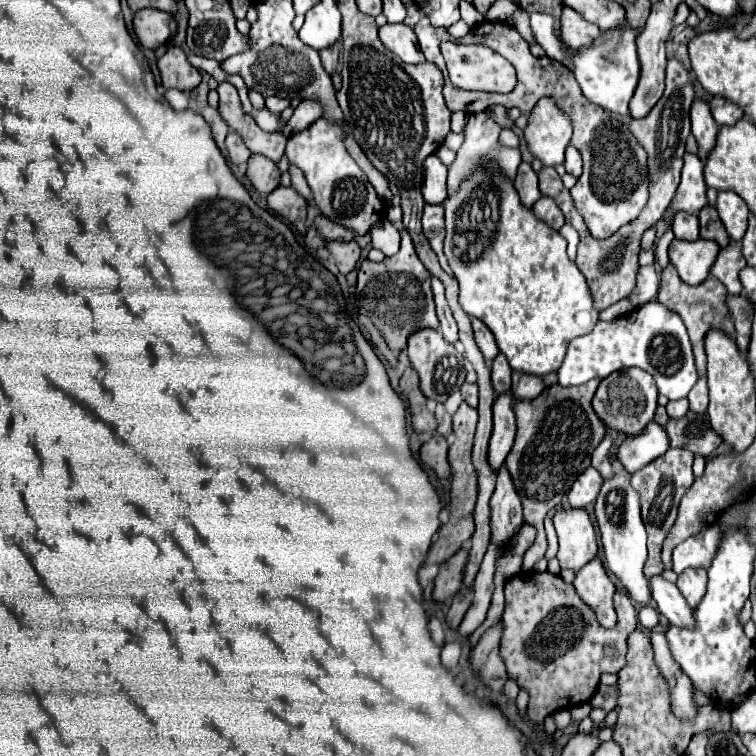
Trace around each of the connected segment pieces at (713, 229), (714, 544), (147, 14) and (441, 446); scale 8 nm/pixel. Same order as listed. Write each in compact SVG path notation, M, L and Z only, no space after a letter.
M714 206L702 208L698 218L700 218L700 238L716 240L720 244L720 248L724 248L730 242L726 230L724 230L724 224L722 224L722 220L720 220Z
M712 524L702 528L702 532L698 532L696 536L690 536L682 544L678 544L672 552L672 570L680 574L684 568L704 566L704 562L712 562L724 532L726 530L722 530L718 524Z
M142 8L134 14L134 32L144 48L156 50L176 34L176 20L172 14L158 8Z
M436 434L430 442L426 442L420 448L420 458L426 466L430 466L438 478L450 478L450 464L448 464L448 440L440 434Z

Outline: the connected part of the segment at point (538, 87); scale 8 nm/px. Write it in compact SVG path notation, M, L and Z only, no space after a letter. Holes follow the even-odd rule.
M422 16L418 20L418 24L414 26L414 32L418 36L418 44L420 44L420 50L424 52L426 60L434 62L442 72L446 72L446 66L444 66L444 58L442 58L438 46L440 46L440 42L446 41L456 41L461 44L484 44L484 46L500 52L516 68L516 88L508 94L468 92L462 88L454 88L450 84L450 80L444 78L446 80L444 98L446 98L446 106L450 112L474 114L474 112L486 110L492 104L502 104L506 108L516 106L522 110L522 114L530 114L530 110L534 108L534 104L540 98L550 96L572 118L572 126L574 126L572 146L566 148L564 166L566 166L566 172L572 176L582 174L578 178L576 186L570 190L570 194L574 198L576 210L584 216L586 226L594 238L598 238L598 240L610 238L618 228L630 224L630 220L636 220L640 216L642 208L646 206L648 186L650 186L648 164L646 164L648 154L642 148L642 144L638 144L638 140L634 140L634 134L630 132L630 128L624 122L620 122L616 116L610 116L600 106L594 106L592 102L588 102L582 96L576 78L572 76L572 72L566 66L562 66L560 62L550 60L546 56L534 58L528 50L528 42L520 36L520 32L514 26L508 26L506 22L484 21L476 28L472 28L464 38L452 38L448 28L434 28L430 24L430 18ZM470 104L474 104L474 108L470 108ZM580 154L582 154L582 158L580 158ZM582 160L584 160L584 172L582 172Z

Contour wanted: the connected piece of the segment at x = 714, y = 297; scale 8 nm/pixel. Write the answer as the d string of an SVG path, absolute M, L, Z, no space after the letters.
M668 264L662 270L662 282L660 282L660 290L658 290L658 302L664 304L668 310L676 312L682 318L682 322L688 328L688 334L690 334L690 342L692 342L692 348L694 348L698 374L704 376L706 374L706 354L704 354L704 336L706 336L706 332L710 328L720 328L728 336L734 336L734 322L732 322L730 310L726 306L726 288L724 288L724 284L718 282L718 280L714 280L714 276L710 276L700 286L688 286L686 282L680 280L676 268L672 264Z

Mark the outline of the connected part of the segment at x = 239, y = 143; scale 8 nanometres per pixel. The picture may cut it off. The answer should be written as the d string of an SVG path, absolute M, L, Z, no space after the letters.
M230 132L226 136L226 148L228 148L228 154L230 154L230 160L234 164L244 164L248 162L248 158L252 156L252 152L246 148L242 136L238 136L238 132Z

